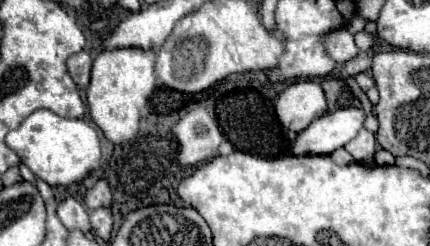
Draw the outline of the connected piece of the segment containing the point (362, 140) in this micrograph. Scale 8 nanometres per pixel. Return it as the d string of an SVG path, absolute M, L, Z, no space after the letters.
M360 130L356 140L348 142L346 146L346 152L352 154L352 158L356 162L362 162L362 160L368 160L368 158L374 158L374 152L376 152L376 138L374 134L370 134L368 130Z

